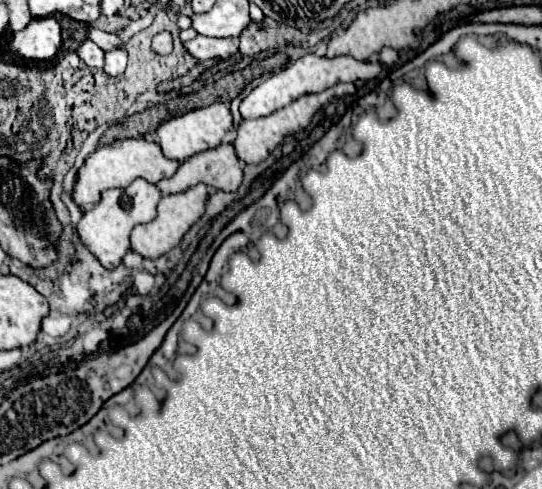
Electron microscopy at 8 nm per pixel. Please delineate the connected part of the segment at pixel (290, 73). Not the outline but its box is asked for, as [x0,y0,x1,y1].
[239,55,381,119]

